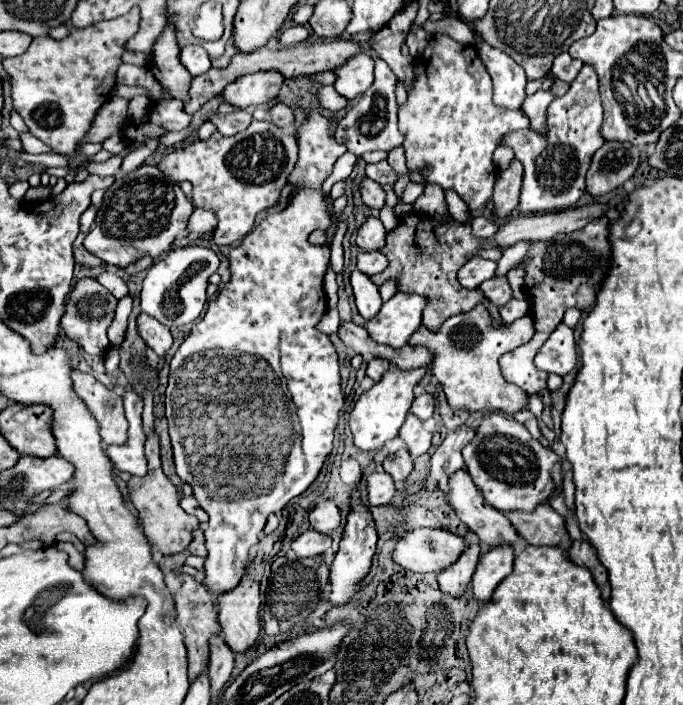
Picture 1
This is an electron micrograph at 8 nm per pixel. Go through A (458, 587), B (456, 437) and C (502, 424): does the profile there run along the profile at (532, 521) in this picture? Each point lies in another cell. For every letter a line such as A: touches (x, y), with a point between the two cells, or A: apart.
A: apart
B: apart
C: touches (526, 511)

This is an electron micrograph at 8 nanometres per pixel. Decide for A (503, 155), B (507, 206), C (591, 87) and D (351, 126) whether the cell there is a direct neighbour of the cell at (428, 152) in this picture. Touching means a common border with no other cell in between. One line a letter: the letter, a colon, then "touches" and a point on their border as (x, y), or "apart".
A: touches (492, 158)
B: touches (494, 184)
C: touches (514, 131)
D: touches (398, 125)

